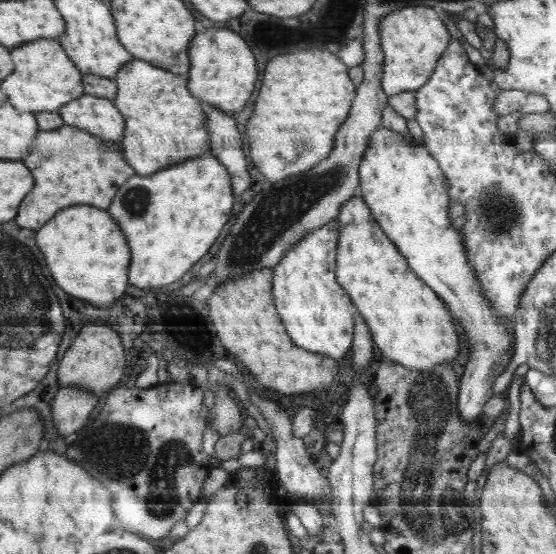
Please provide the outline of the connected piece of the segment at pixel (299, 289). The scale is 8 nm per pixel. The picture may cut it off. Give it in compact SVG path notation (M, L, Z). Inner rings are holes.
M335 220L301 238L273 268L275 306L287 333L304 350L336 360L350 350L355 326L350 314L351 296L340 286L336 275L338 246L339 223Z

